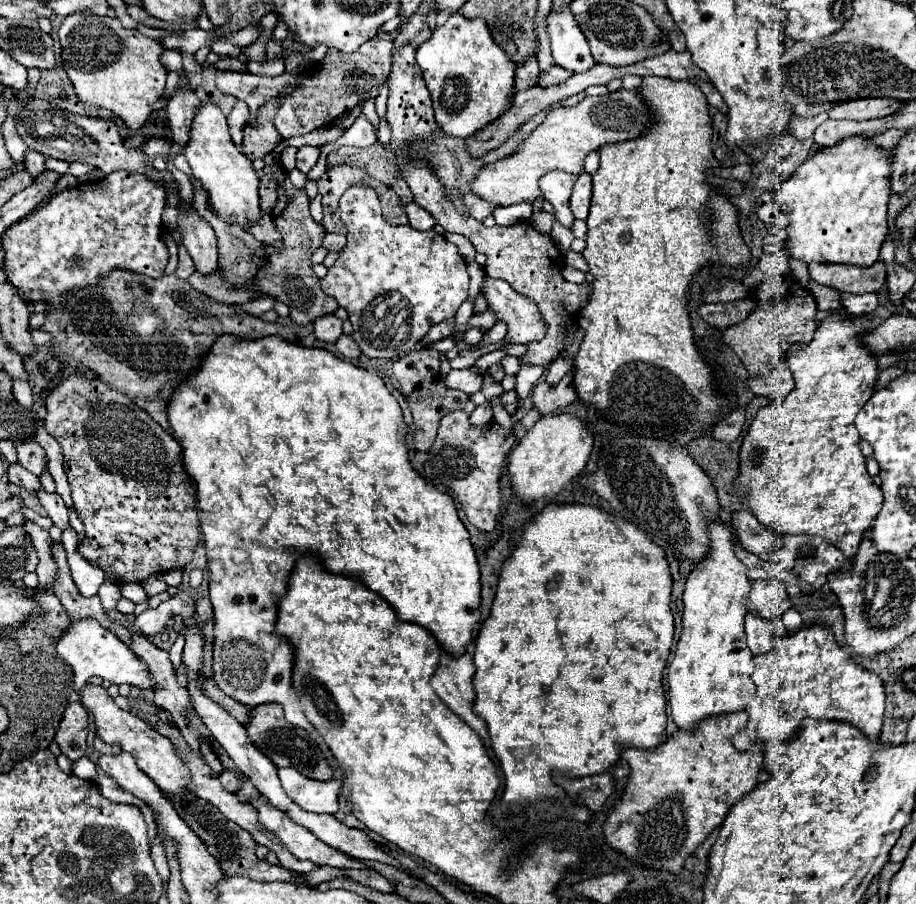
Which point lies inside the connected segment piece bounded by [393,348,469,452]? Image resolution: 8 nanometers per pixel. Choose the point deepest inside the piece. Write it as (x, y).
(421, 374)

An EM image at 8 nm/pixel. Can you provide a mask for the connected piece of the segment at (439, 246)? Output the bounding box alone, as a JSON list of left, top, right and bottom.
[321,184,469,360]

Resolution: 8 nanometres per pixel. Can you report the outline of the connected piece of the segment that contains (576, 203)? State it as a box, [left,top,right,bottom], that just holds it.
[571,174,591,220]

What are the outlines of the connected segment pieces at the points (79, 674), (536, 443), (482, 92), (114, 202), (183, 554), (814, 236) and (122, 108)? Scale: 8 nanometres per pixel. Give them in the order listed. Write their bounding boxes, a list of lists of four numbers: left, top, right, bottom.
[[57,618,157,696],[509,414,593,502],[415,12,515,138],[1,172,169,308],[45,374,199,584],[775,136,893,266],[59,16,167,130]]

